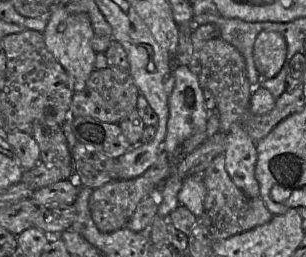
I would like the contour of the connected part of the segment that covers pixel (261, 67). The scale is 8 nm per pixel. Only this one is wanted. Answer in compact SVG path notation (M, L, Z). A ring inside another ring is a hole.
M274 31L260 32L253 45L253 59L259 75L274 77L286 60L287 45L284 37Z

